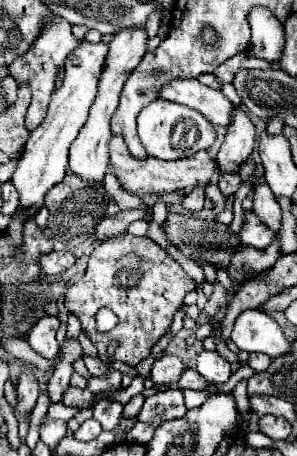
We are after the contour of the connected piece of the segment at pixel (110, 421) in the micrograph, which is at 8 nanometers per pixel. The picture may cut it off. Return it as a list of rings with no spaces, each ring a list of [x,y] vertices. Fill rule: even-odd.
[[[99,400],[99,404],[95,404],[95,408],[93,408],[93,418],[103,426],[103,430],[115,430],[119,424],[121,410],[123,410],[123,406],[117,402]]]

